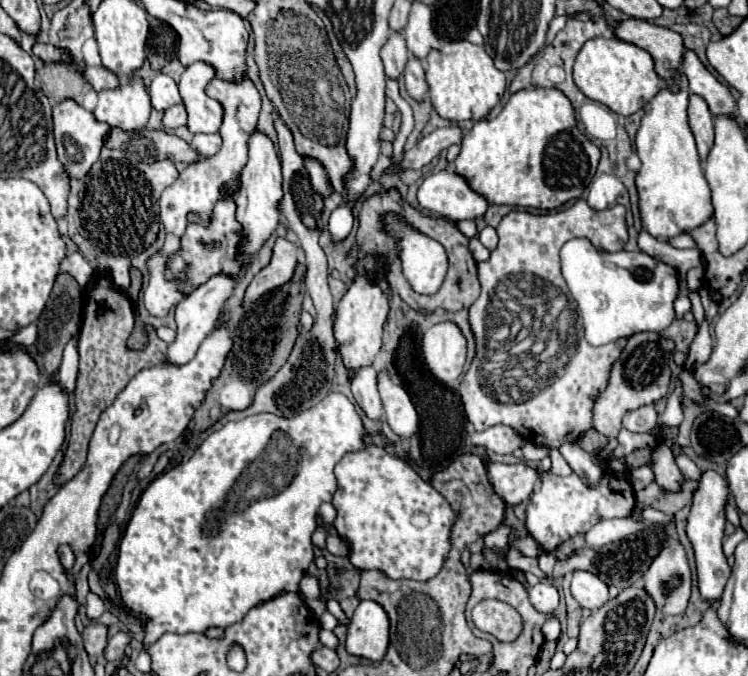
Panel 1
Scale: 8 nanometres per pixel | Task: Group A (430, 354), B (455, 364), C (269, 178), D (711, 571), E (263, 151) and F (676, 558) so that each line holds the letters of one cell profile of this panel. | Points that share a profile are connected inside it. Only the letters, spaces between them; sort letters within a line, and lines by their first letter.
A B
C E
D
F

